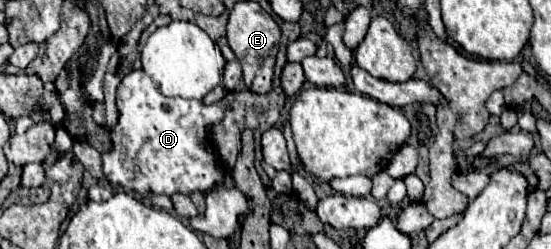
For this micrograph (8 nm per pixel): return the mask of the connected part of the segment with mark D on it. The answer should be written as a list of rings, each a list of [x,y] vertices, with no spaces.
[[[134,70],[122,78],[116,104],[120,118],[110,132],[112,150],[102,156],[104,176],[114,186],[138,194],[152,190],[166,196],[176,192],[188,196],[192,192],[208,192],[224,178],[224,170],[216,164],[218,154],[206,130],[210,124],[222,120],[224,106],[220,102],[204,106],[200,100],[168,98],[160,94],[144,70]]]

